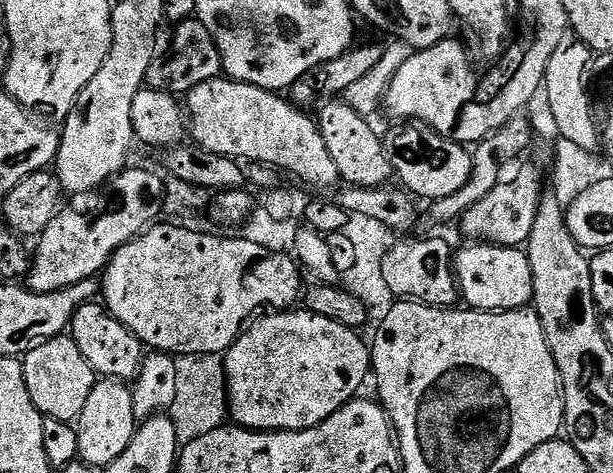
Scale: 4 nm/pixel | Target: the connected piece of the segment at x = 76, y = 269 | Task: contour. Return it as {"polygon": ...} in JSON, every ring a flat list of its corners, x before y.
{"polygon":[[127,168,111,178,104,186,96,190,89,190,86,194,75,194,59,209,57,216,44,228,44,232,37,235,38,247,32,250,30,269,24,278,26,289,37,294,60,292,64,288,72,288,89,278,97,279,110,257,124,244,134,238,139,238,146,230,163,217,166,204,166,182,158,174,150,170,133,170]]}

